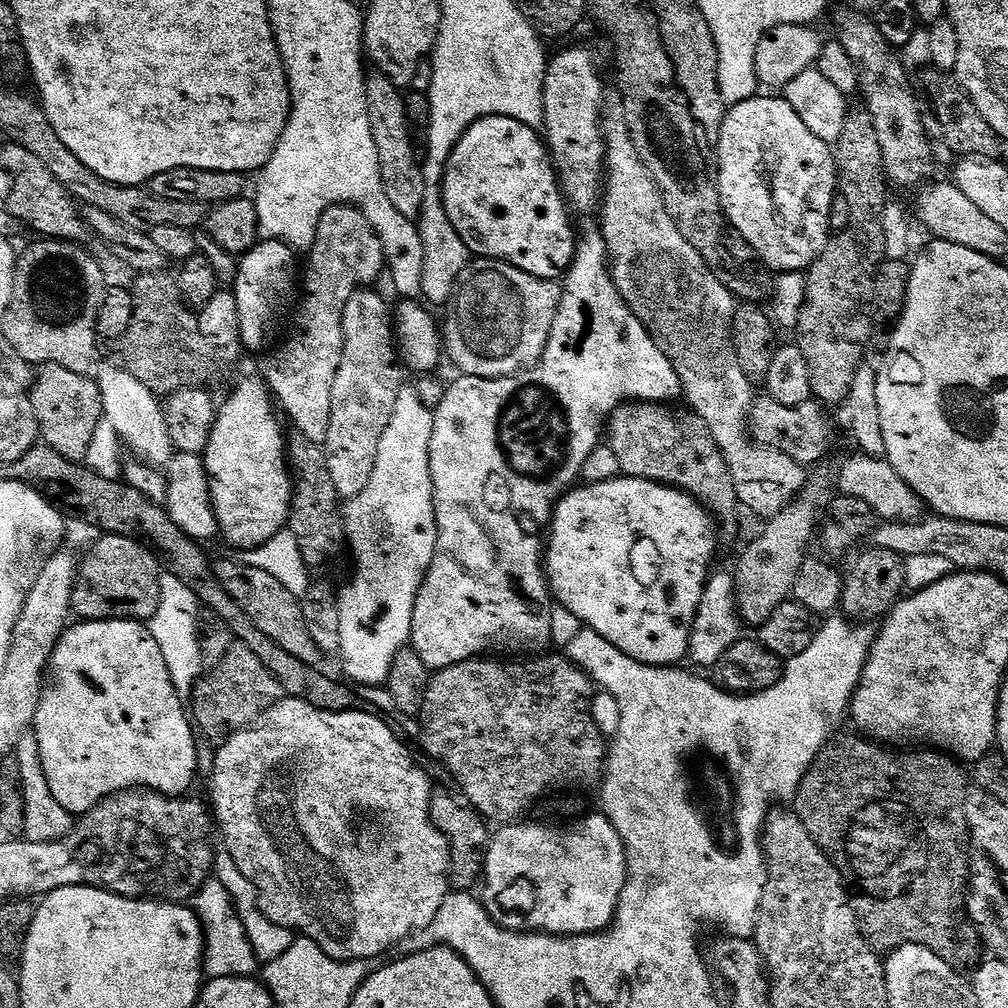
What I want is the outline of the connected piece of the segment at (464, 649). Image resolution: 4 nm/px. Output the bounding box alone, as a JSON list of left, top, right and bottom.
[410,230,682,670]

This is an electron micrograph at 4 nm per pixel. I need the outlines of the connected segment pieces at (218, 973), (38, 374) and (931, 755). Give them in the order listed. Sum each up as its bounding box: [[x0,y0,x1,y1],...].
[[190,878,258,978],[28,363,103,463],[794,739,982,970]]

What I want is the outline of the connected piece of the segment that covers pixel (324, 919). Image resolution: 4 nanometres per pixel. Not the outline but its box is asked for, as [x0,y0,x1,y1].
[210,698,450,962]

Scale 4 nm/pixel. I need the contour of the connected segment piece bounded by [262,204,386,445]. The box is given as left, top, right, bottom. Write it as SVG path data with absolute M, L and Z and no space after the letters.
M351 204L326 209L306 256L308 261L302 264L304 297L300 300L292 333L269 354L262 379L279 411L283 415L285 412L289 422L296 427L293 429L310 442L323 445L330 426L330 394L344 357L344 307L353 294L375 285L372 283L379 278L380 272L382 276L386 261L376 231Z

